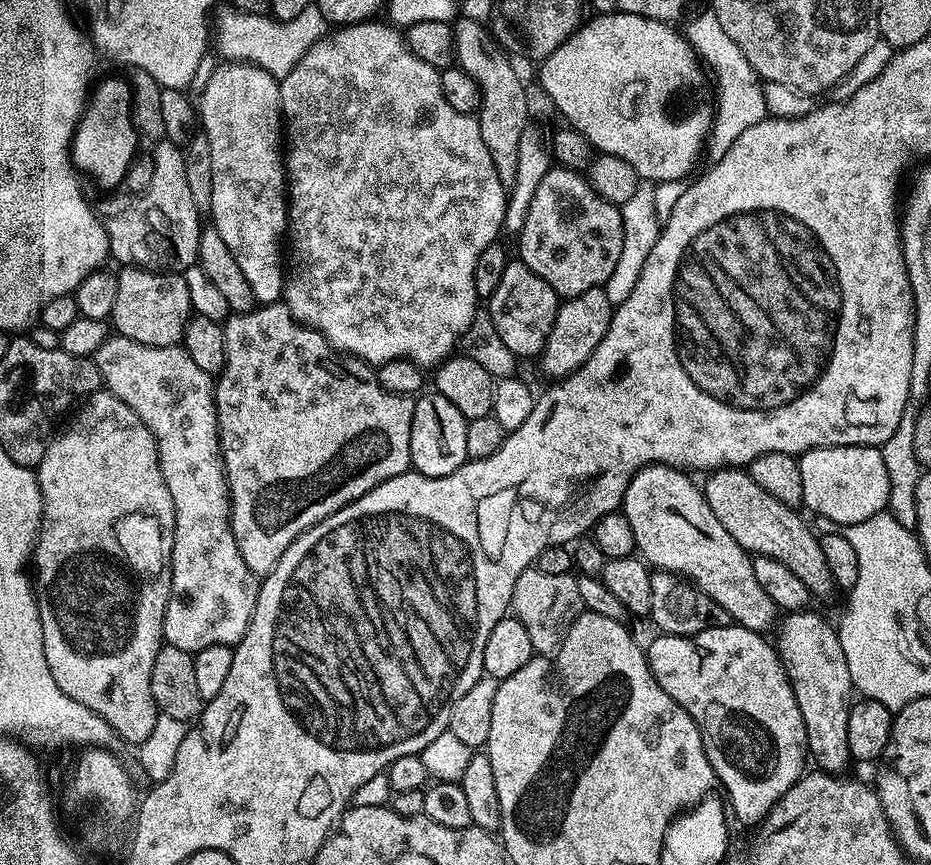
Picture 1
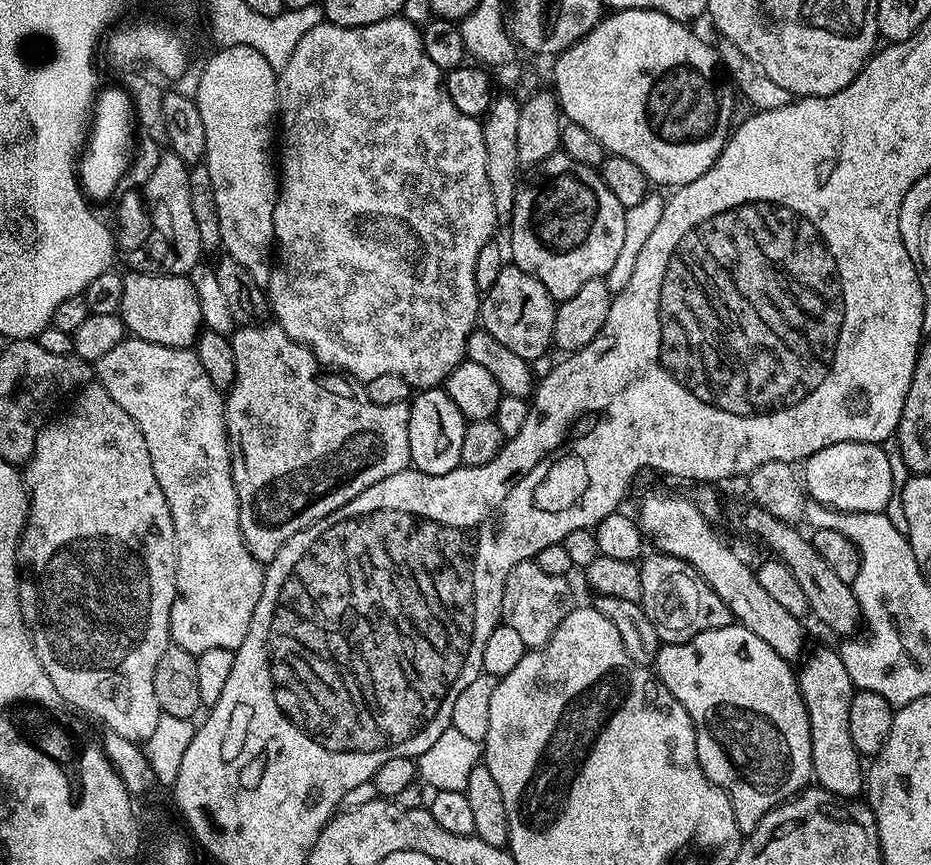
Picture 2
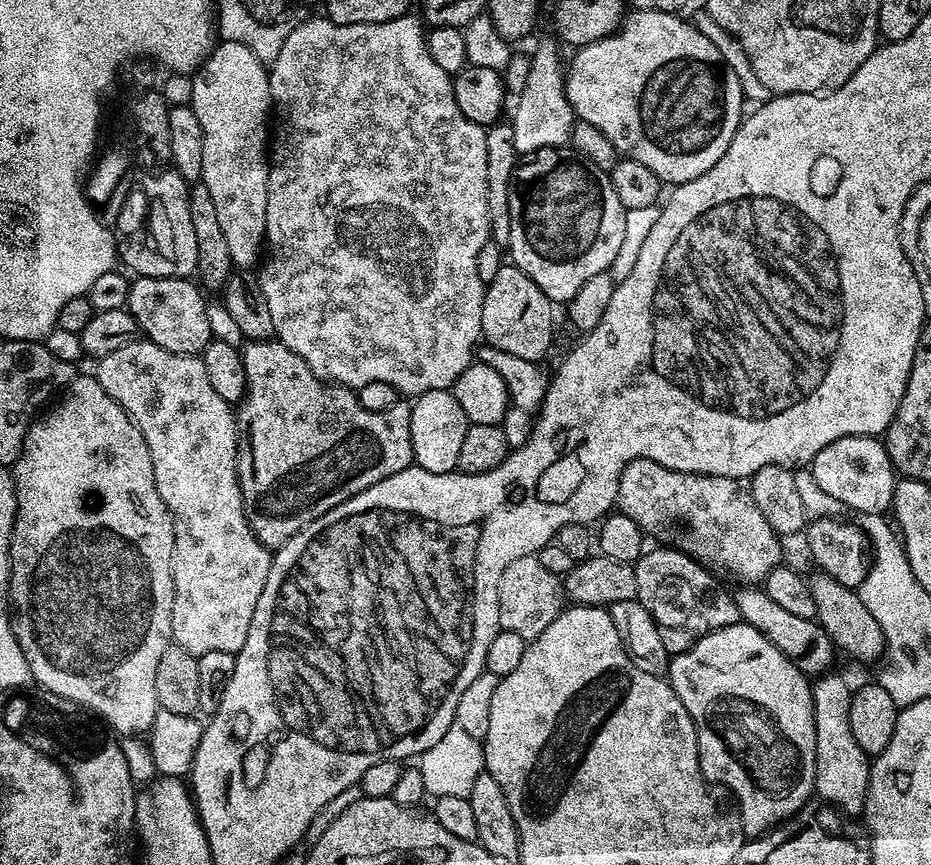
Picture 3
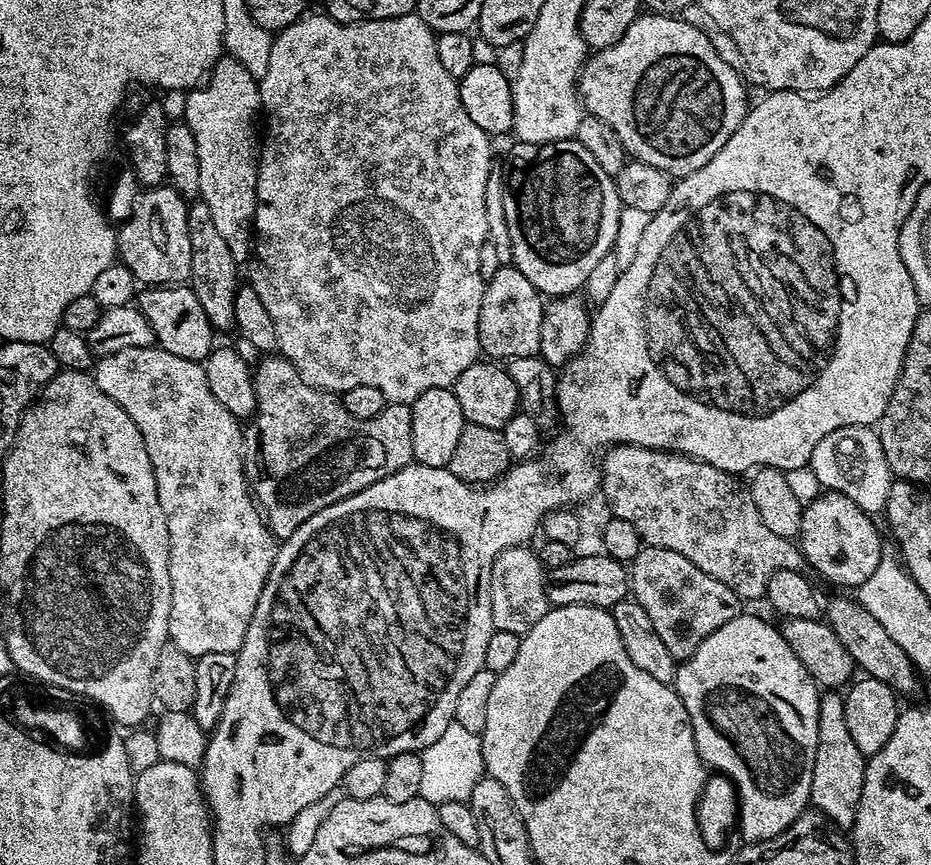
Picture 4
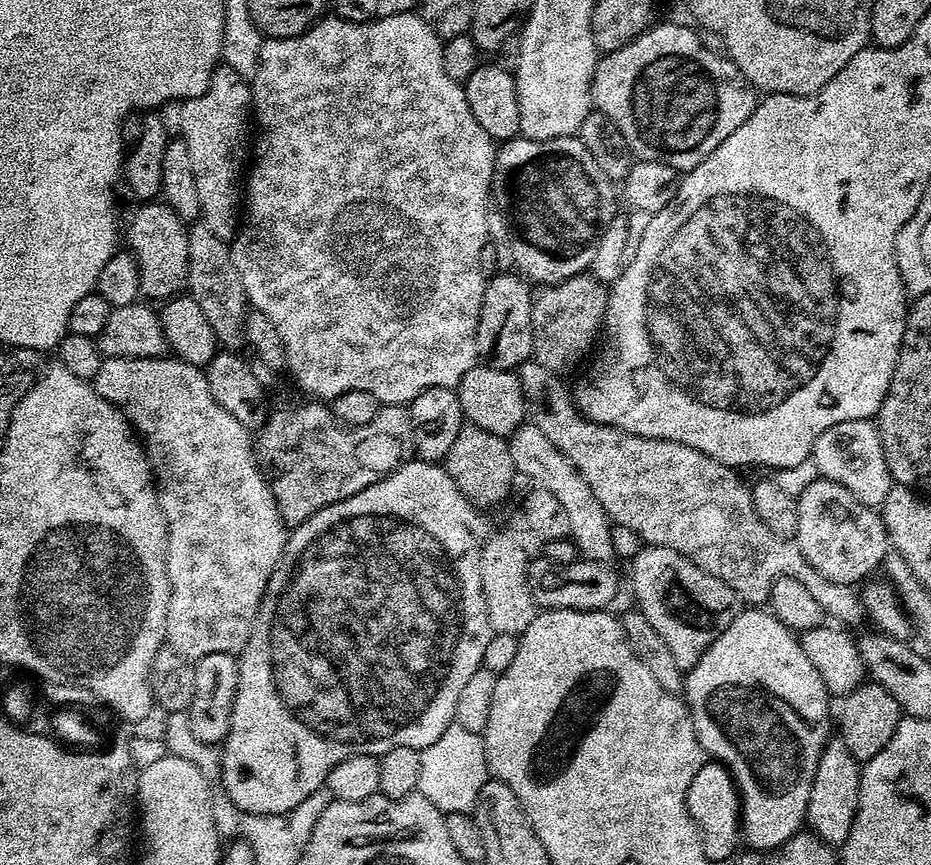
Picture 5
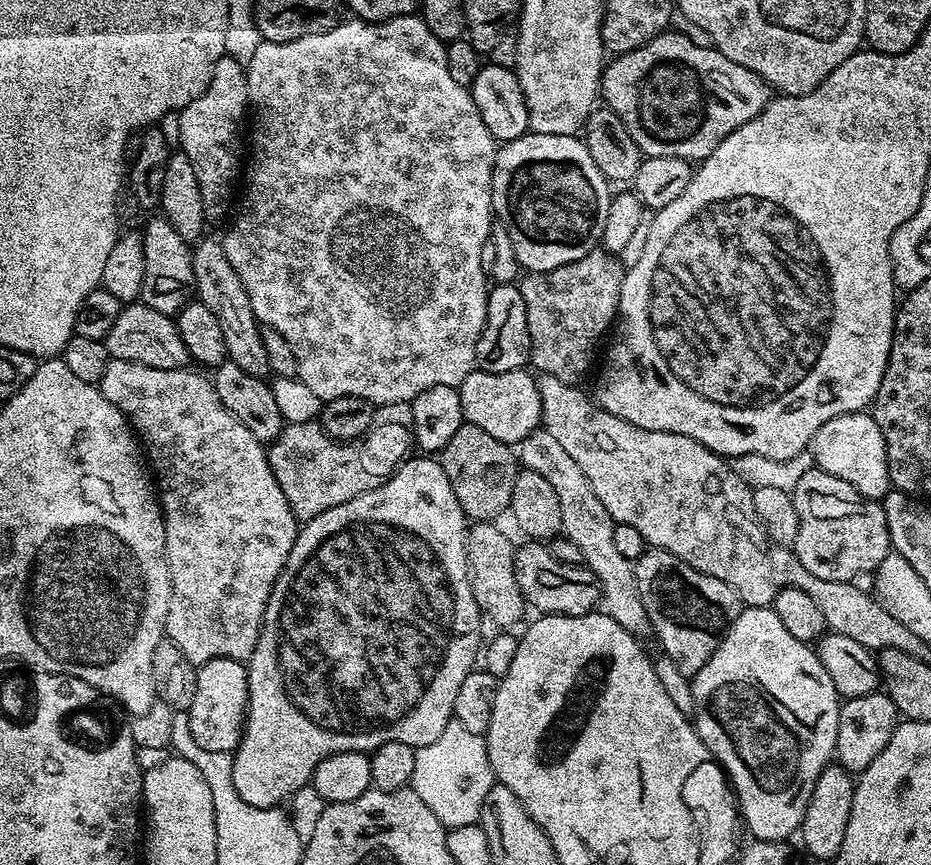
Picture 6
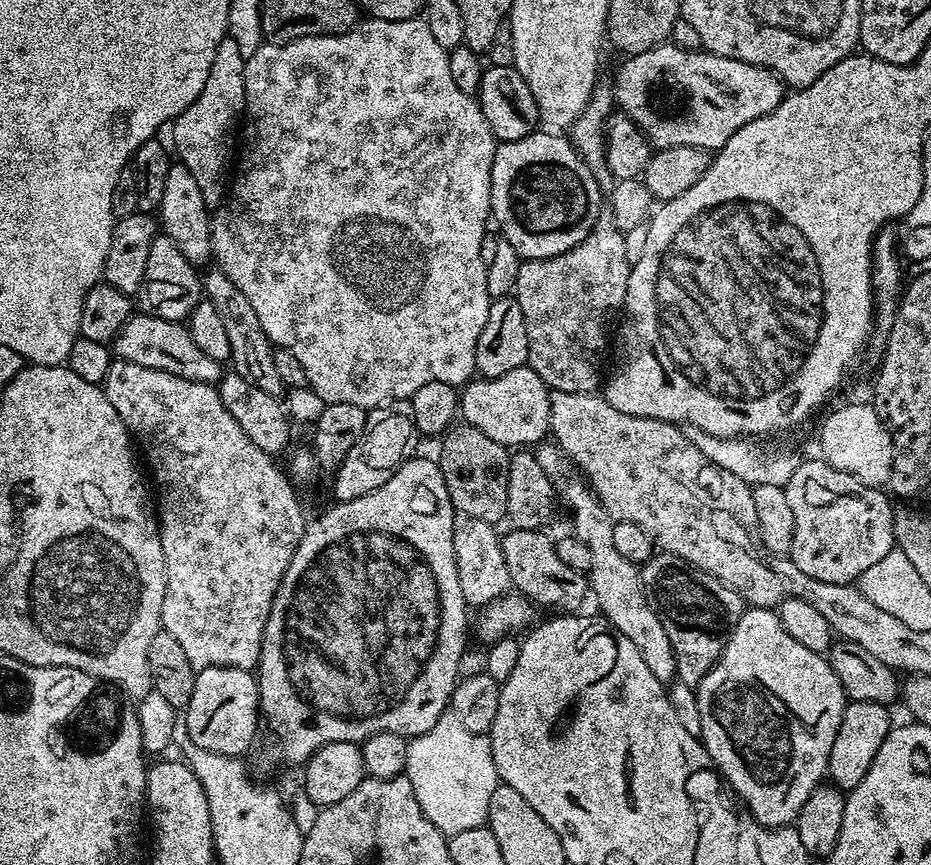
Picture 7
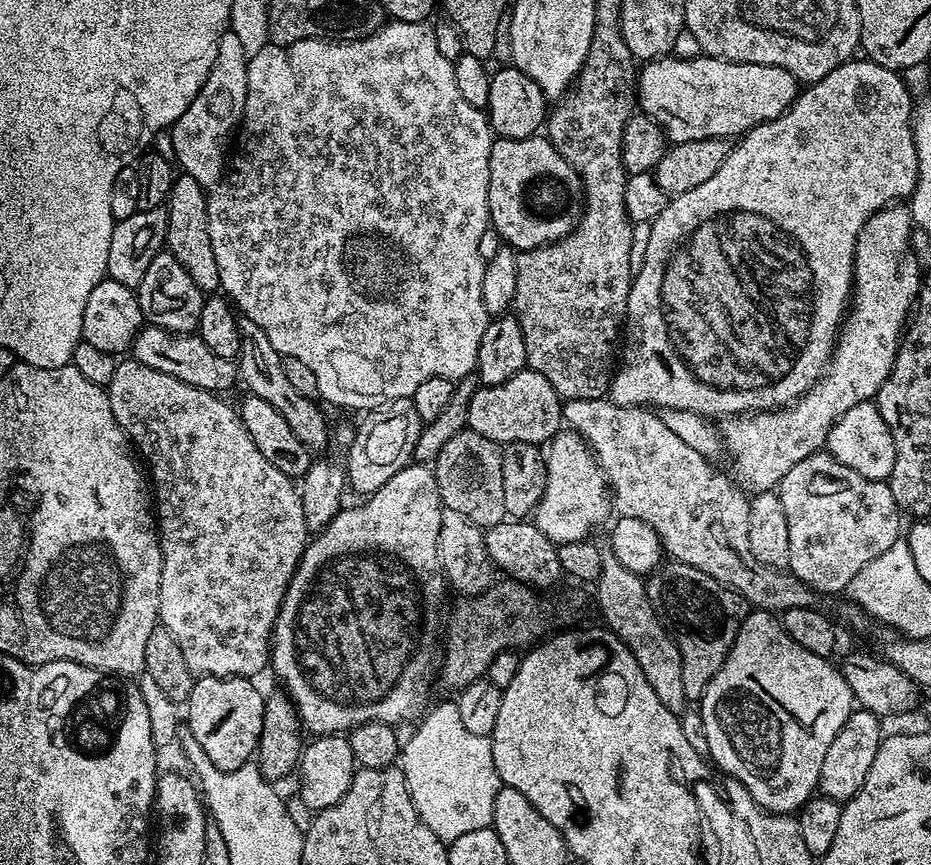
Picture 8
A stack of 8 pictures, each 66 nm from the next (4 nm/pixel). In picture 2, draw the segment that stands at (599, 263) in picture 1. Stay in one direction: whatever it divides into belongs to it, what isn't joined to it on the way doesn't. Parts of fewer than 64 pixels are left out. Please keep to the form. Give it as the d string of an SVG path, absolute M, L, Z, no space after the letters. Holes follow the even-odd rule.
M557 150L554 155L541 160L539 164L535 165L533 172L536 173L525 184L523 181L512 207L510 221L510 227L512 227L512 256L510 252L510 260L511 263L517 264L522 270L526 270L526 274L538 278L538 282L542 282L542 286L546 286L546 290L551 294L553 300L559 302L566 298L574 298L574 294L578 294L578 290L582 290L582 286L586 286L586 282L607 277L610 266L614 266L614 261L618 259L618 253L622 251L622 241L626 235L626 218L624 217L626 210L618 202L618 198L614 198L614 194L610 194L610 186L606 186L606 182L601 178L597 169L586 166L582 162L574 162L574 158L567 156L562 150Z

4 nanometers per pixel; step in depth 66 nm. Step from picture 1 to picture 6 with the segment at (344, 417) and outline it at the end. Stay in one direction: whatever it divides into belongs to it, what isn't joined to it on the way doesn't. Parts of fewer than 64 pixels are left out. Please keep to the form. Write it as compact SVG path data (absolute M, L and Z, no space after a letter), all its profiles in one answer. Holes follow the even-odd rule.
M411 403L382 404L375 409L363 436L344 443L329 438L319 423L311 419L289 423L280 431L278 439L267 445L266 451L270 470L278 486L282 486L282 494L286 494L286 502L290 502L297 521L313 520L326 510L385 484L411 453L408 451L413 451L413 422Z

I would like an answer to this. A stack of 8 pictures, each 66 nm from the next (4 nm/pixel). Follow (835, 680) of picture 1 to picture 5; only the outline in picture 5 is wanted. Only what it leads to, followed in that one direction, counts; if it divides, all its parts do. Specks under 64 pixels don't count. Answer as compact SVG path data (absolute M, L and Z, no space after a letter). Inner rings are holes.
M839 738L829 739L818 758L818 770L814 770L806 817L807 827L821 843L842 846L846 842L858 810L861 771L861 761L856 760L850 750L846 750L846 742Z

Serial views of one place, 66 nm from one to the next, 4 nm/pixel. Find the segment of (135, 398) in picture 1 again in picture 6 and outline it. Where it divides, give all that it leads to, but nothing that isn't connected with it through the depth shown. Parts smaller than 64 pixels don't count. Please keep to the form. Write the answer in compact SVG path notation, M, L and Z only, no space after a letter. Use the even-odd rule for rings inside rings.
M109 359L106 366L106 374L102 374L98 385L100 393L105 396L124 415L124 419L132 426L143 451L146 453L147 463L150 465L151 475L158 485L158 499L160 511L164 514L164 529L166 530L166 562L168 573L172 583L172 597L170 598L170 610L166 614L164 630L167 639L172 640L186 654L186 658L194 665L202 665L214 658L230 658L231 660L247 661L252 655L254 646L258 642L260 627L266 614L266 602L270 602L270 594L274 590L274 582L284 569L286 558L290 558L290 550L296 541L298 521L296 515L290 510L290 502L286 502L286 494L282 494L282 486L274 478L274 474L268 465L268 454L265 445L261 444L226 406L218 398L211 379L203 371L192 372L191 367L178 370L154 370L154 366L142 366L138 362L122 362Z

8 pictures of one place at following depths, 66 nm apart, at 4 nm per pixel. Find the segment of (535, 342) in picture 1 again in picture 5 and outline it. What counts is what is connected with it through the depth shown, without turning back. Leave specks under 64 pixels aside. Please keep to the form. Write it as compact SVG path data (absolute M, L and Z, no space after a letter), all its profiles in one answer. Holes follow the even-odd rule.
M497 274L484 285L482 310L478 318L476 355L489 368L519 369L532 359L532 297L533 289L519 275Z

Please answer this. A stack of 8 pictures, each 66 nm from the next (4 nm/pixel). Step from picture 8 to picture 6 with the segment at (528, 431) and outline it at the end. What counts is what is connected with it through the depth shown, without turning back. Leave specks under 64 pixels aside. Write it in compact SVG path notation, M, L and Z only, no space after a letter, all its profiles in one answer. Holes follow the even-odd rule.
M524 368L509 372L473 370L458 386L465 421L486 430L486 434L498 438L498 442L520 445L531 432L541 427L542 398L536 382L537 377Z

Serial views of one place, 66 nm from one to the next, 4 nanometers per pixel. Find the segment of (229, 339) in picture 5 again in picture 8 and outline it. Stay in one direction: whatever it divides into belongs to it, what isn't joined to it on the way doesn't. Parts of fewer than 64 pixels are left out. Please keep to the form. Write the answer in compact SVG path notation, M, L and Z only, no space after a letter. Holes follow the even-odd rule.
M241 319L238 326L240 335L240 349L236 355L236 366L238 369L238 380L241 385L245 384L247 391L253 396L270 402L286 418L290 430L305 444L313 453L320 454L327 444L330 444L330 423L324 417L324 412L319 408L321 405L316 400L306 398L286 378L284 369L284 357L274 346L270 346L270 338L262 331L262 326L253 320Z

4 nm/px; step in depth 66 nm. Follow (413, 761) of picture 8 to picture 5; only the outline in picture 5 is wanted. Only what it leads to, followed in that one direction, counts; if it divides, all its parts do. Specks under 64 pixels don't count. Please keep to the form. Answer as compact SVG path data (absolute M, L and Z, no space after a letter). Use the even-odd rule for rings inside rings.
M452 723L442 734L442 738L438 738L438 742L422 749L420 757L422 774L419 791L430 798L430 802L434 802L440 812L471 813L476 806L478 790L482 790L482 786L490 779L483 735Z

